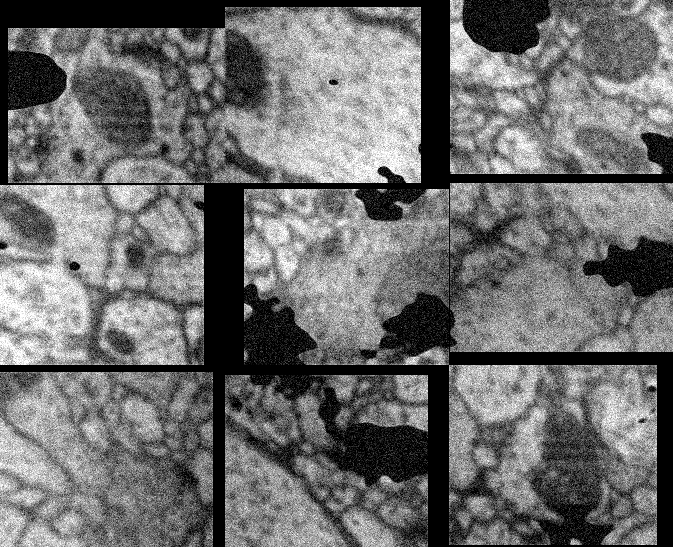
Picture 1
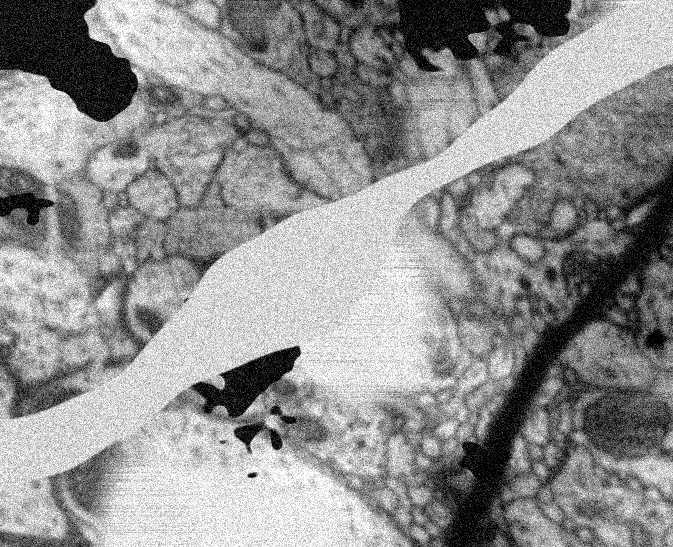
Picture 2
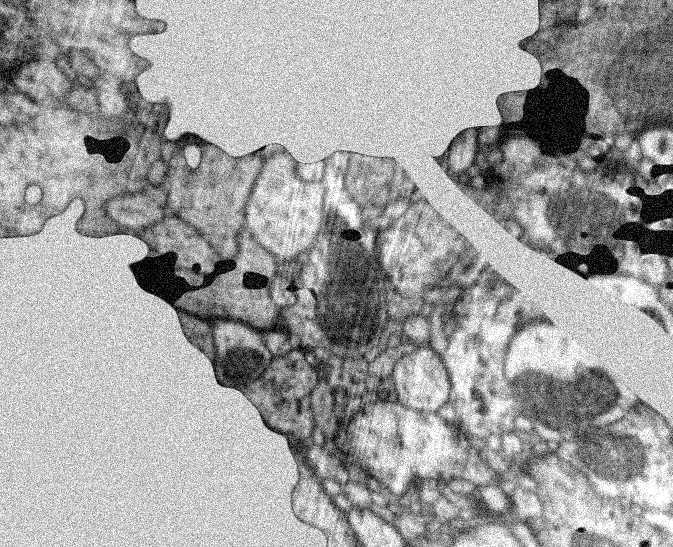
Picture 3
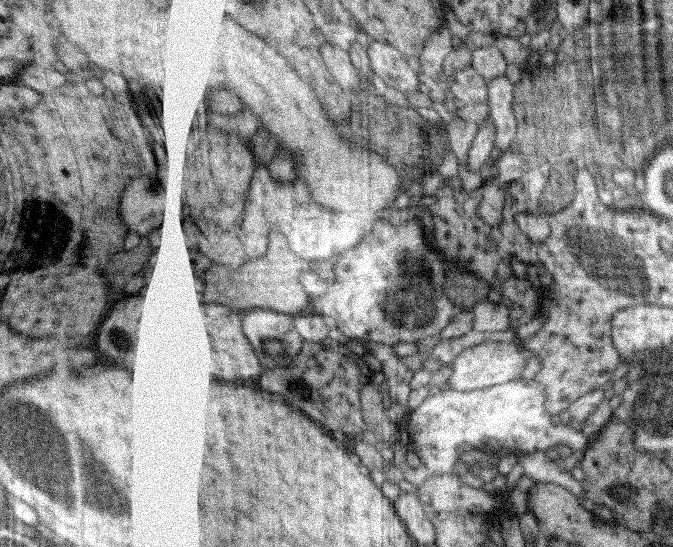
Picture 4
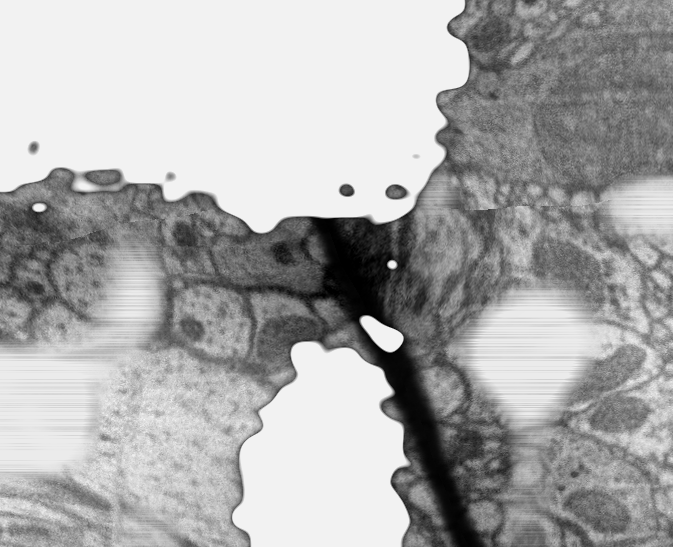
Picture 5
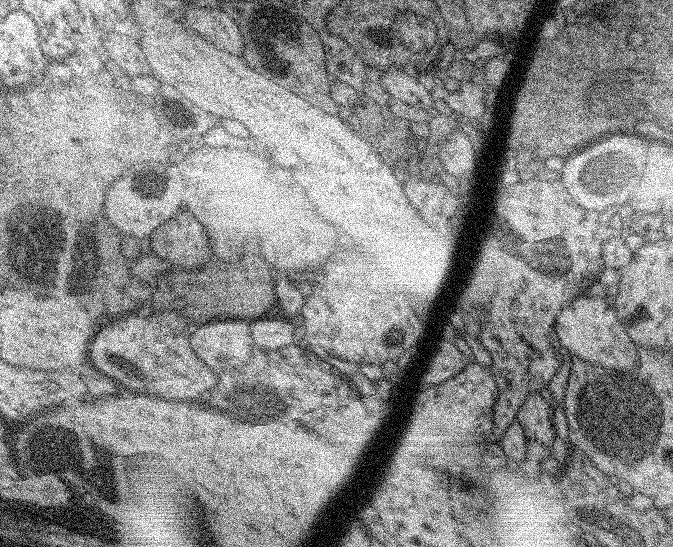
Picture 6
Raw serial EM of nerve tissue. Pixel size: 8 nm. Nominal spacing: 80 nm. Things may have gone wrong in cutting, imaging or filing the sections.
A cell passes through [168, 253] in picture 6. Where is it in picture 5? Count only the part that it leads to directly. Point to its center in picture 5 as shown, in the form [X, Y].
[177, 207]

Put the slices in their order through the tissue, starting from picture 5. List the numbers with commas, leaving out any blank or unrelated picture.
5, 3, 1, 4, 2, 6

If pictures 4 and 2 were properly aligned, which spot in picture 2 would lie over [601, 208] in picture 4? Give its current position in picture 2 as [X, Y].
[610, 233]

